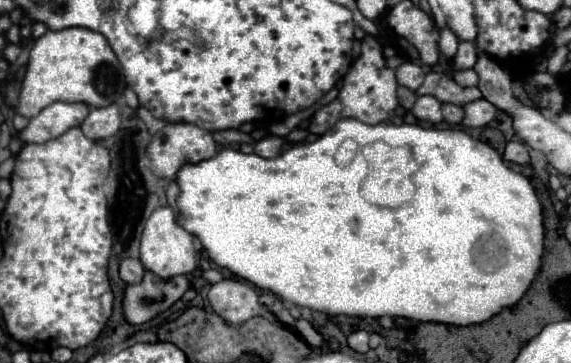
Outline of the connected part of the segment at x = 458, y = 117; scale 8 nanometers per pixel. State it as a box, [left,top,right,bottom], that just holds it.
[442,104,464,126]

